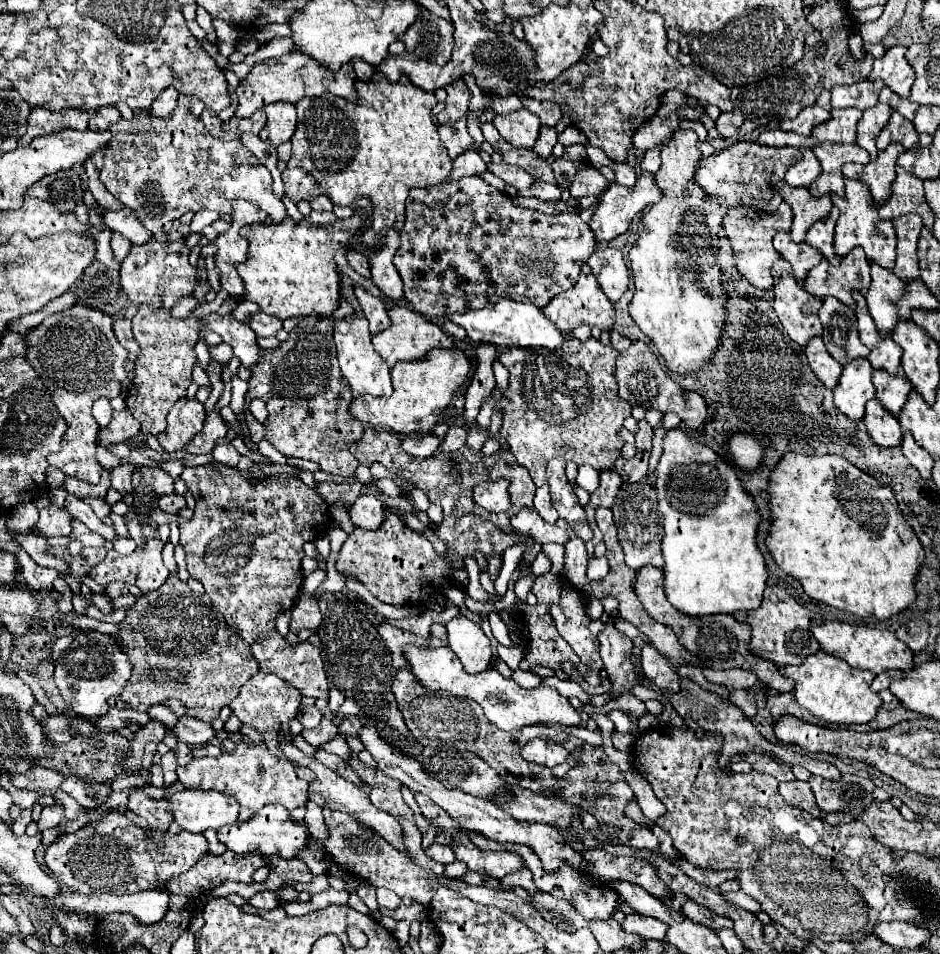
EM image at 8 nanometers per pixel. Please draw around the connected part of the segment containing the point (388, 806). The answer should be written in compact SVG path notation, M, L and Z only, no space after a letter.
M372 789L370 799L378 809L384 809L390 815L412 815L412 809L404 803L400 789Z

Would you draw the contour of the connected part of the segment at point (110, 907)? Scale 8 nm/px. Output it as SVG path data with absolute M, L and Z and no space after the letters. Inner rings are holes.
M148 889L138 891L132 895L112 895L112 893L96 893L96 895L82 895L64 891L58 899L66 909L84 911L84 913L130 913L138 919L138 923L154 925L164 919L168 913L170 891L162 889Z

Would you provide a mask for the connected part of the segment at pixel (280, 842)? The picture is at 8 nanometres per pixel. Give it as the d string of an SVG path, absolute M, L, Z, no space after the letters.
M270 803L270 805L262 807L262 811L258 811L250 821L240 823L240 825L234 823L230 827L218 829L218 839L230 851L240 853L240 855L258 849L262 855L280 855L282 859L294 859L300 851L306 849L310 833L308 833L308 825L304 821L302 823L292 821L292 817L288 815L288 811L282 805Z

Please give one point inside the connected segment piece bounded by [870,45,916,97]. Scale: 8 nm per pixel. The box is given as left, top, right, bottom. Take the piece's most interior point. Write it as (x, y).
(893, 69)

